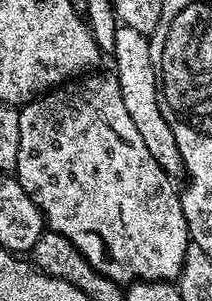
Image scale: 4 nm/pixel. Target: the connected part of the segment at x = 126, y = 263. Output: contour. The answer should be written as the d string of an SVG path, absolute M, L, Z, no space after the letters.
M90 73L85 77L75 78L65 85L53 88L53 92L57 95L66 95L66 99L70 99L70 103L78 103L78 99L82 99L82 115L54 115L54 123L50 123L50 127L54 127L54 135L46 135L46 143L42 143L42 135L38 135L38 139L34 139L34 135L20 135L16 182L24 189L26 196L42 210L45 226L49 230L68 237L68 241L72 241L72 245L76 245L76 249L80 249L80 253L84 253L84 257L101 275L107 275L108 278L115 279L117 283L123 285L129 284L132 280L177 280L179 273L182 272L186 248L192 243L190 230L184 217L179 188L174 188L173 181L166 176L167 168L159 165L156 157L152 157L152 153L148 153L148 145L144 145L144 137L140 137L136 124L132 122L132 116L124 106L124 97L120 97L117 74L98 74Z

